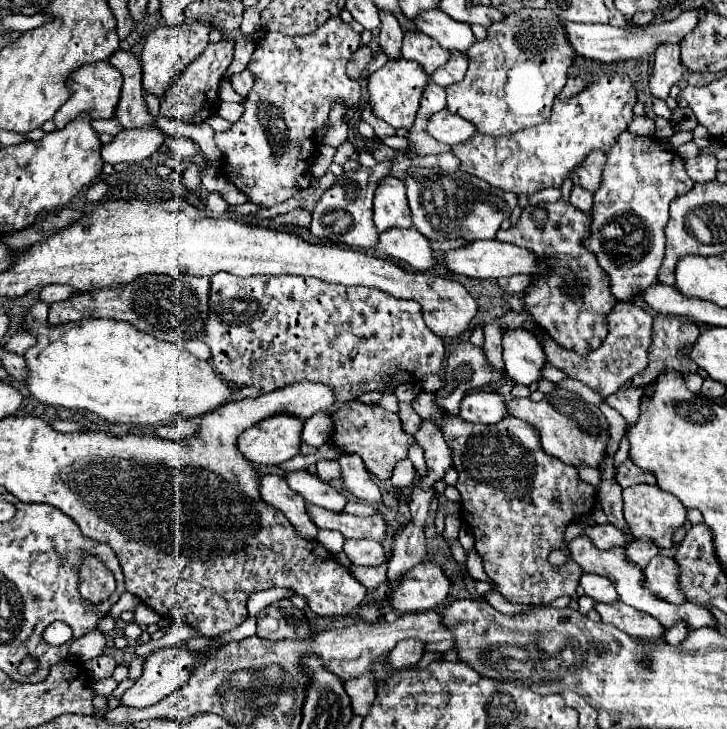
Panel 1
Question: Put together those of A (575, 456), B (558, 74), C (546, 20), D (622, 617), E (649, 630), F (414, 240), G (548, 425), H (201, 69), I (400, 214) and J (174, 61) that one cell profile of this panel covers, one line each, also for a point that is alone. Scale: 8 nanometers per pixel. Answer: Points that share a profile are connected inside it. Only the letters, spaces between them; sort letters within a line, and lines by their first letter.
A G
B C
D E
F
H
I
J

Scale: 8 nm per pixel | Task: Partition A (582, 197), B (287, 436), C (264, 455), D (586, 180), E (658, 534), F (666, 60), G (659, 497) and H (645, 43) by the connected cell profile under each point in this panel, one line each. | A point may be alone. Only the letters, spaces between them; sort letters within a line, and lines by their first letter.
A
B C
D
E G
F
H

